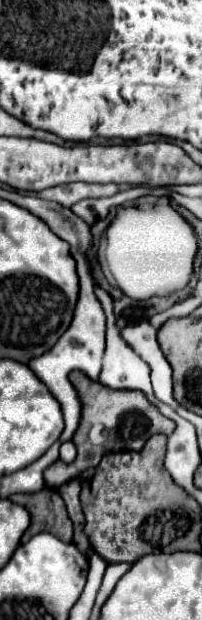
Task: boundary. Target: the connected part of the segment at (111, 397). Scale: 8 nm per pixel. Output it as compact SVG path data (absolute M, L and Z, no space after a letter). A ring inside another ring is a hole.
M71 372L71 382L79 392L79 398L83 402L83 416L81 416L81 424L73 436L73 444L77 448L77 458L71 464L63 464L59 478L51 478L51 466L45 470L45 484L49 488L61 488L65 482L69 482L73 476L77 476L79 472L97 466L101 456L107 452L125 452L125 450L135 450L139 452L145 442L153 436L153 434L167 434L171 436L175 430L175 422L171 422L169 418L165 418L163 414L159 414L157 406L153 406L143 392L139 390L113 390L103 386L101 382L95 382L91 378L87 378L87 374L83 372ZM93 426L101 428L103 434L103 442L101 444L93 444L89 438L89 432Z

